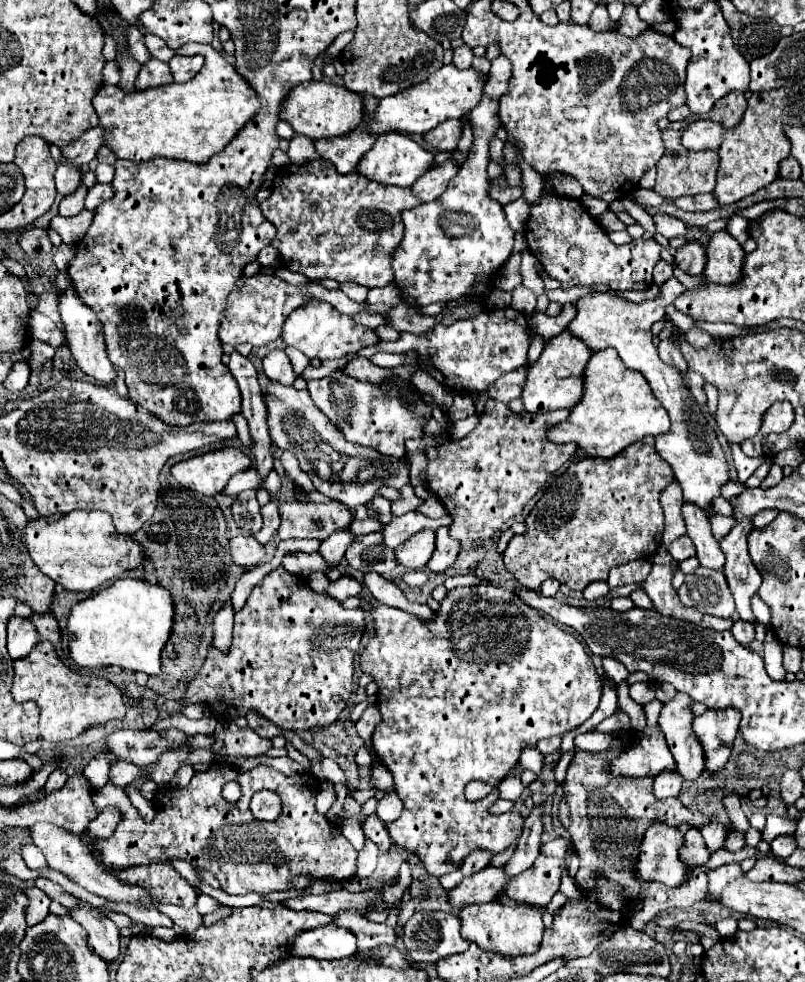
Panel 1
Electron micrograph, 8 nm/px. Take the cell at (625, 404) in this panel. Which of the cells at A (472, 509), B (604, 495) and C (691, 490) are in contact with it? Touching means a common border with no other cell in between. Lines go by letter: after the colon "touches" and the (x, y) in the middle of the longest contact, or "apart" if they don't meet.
A: touches (561, 443)
B: touches (615, 454)
C: touches (646, 380)

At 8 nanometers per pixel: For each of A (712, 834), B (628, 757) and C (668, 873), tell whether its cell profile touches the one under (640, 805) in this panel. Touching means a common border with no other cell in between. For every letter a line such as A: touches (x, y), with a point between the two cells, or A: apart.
A: touches (707, 823)
B: touches (622, 775)
C: touches (640, 846)

